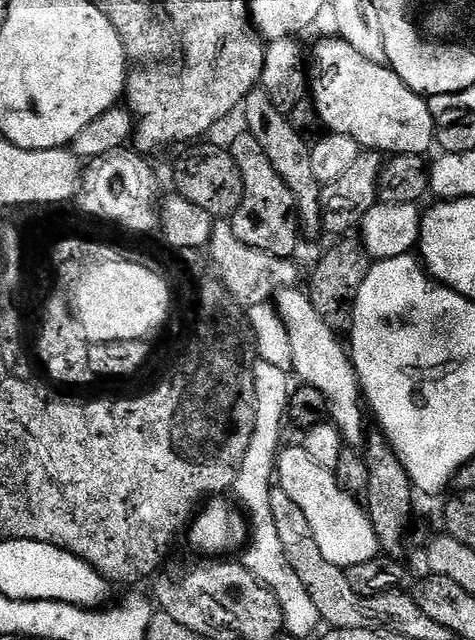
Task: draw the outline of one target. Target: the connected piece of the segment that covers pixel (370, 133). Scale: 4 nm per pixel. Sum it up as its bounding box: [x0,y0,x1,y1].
[310,40,436,156]

